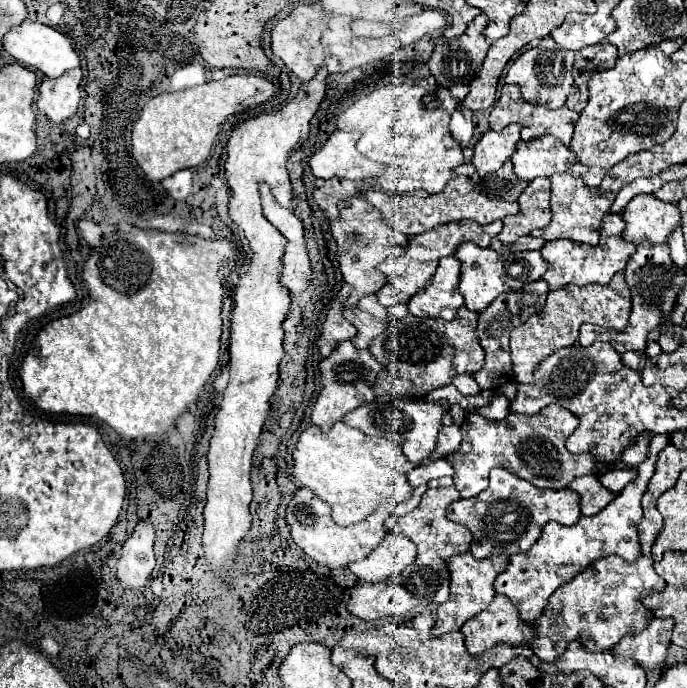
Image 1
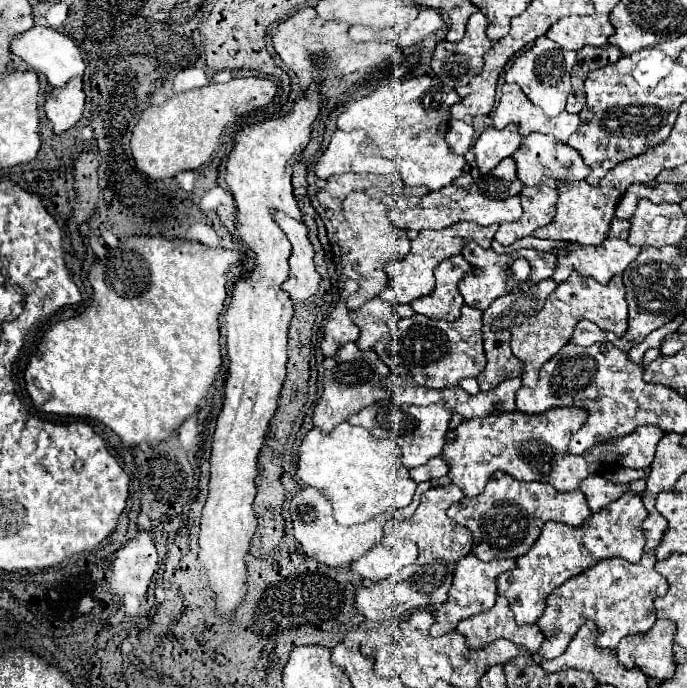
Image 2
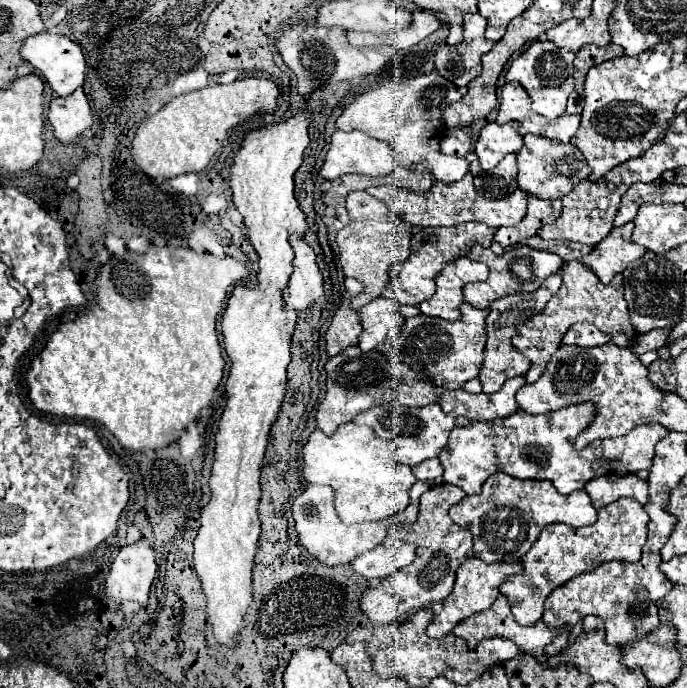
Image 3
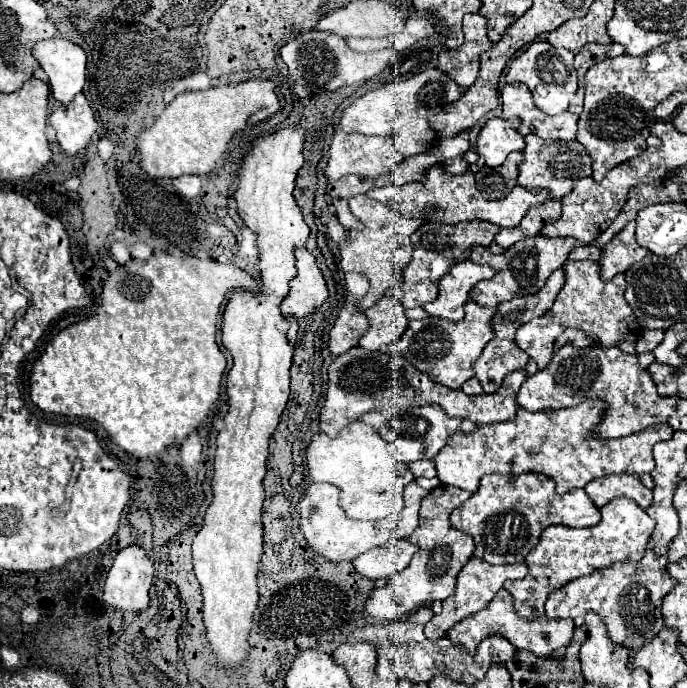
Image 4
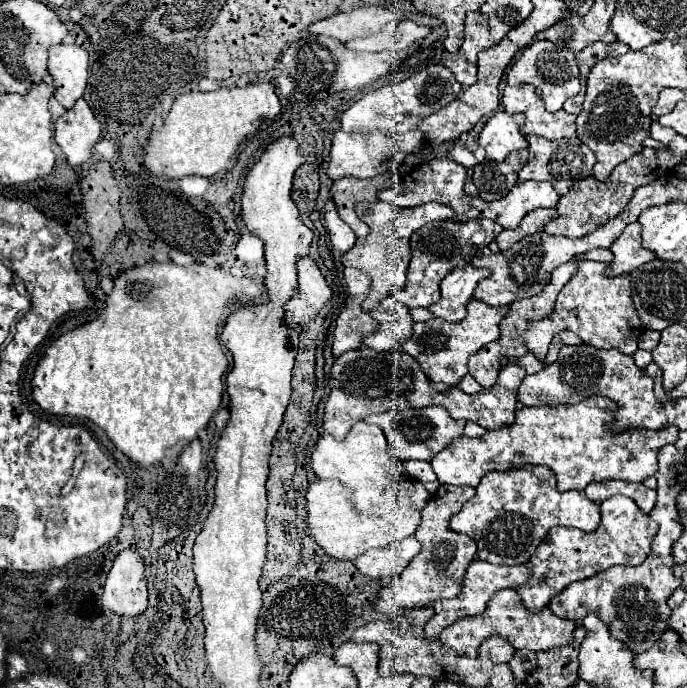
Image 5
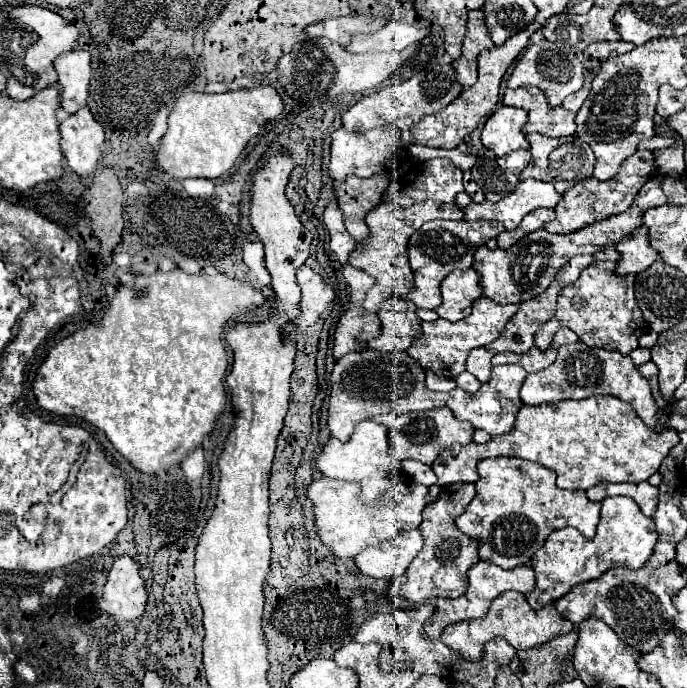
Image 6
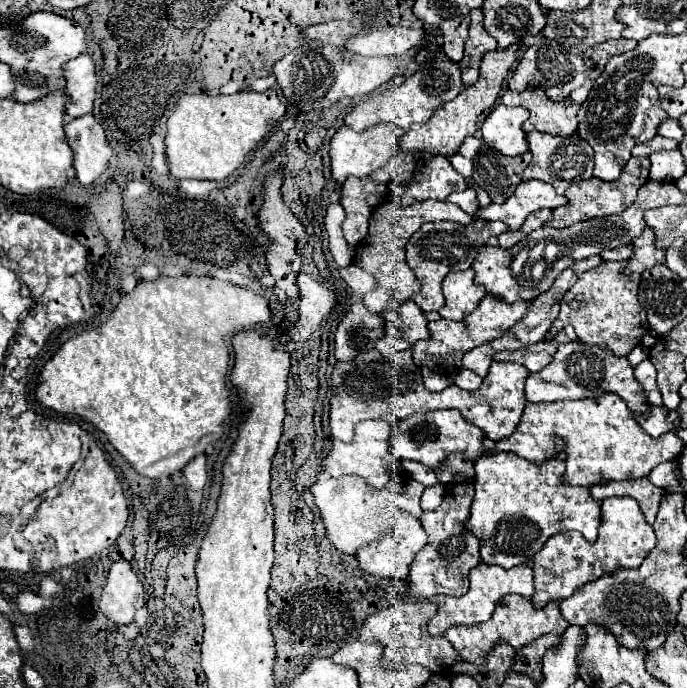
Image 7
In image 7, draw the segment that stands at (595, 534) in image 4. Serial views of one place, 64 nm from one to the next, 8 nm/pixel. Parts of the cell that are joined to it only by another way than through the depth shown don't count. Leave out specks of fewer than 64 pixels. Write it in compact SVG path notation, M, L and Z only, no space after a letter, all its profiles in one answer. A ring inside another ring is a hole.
M612 496L602 500L602 526L596 542L588 542L584 536L580 536L580 532L560 532L554 534L534 556L534 608L544 608L552 600L570 598L576 588L594 582L608 572L640 566L654 544L654 530L650 524L646 524L636 500L630 496Z

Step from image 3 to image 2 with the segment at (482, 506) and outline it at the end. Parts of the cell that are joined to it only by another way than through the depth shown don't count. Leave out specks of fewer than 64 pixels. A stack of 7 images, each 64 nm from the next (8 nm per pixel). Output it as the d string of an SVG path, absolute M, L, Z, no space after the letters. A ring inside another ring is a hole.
M494 472L488 480L484 492L476 498L464 496L460 502L448 508L448 516L472 530L474 542L472 552L484 560L498 560L498 558L518 558L530 550L530 546L540 536L540 530L546 522L564 522L570 526L582 526L590 516L590 508L586 496L580 490L574 492L556 492L550 484L542 482L522 482L506 472Z

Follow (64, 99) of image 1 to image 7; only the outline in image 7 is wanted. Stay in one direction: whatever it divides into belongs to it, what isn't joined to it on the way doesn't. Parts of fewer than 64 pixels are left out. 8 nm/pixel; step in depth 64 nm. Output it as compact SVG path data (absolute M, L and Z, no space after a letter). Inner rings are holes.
M86 114L70 120L64 130L68 144L74 150L78 182L86 188L92 188L108 174L110 160L114 156L114 150L106 142L104 128L92 114Z

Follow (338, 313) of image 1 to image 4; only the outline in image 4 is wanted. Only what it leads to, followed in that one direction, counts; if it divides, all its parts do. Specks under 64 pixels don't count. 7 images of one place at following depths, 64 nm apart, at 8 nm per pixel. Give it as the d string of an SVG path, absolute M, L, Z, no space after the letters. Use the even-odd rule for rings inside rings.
M346 304L340 310L340 316L334 322L334 328L330 330L330 342L328 348L332 352L332 356L340 356L344 352L348 352L350 348L358 346L360 336L364 336L364 332L368 332L368 318L366 314L354 304Z

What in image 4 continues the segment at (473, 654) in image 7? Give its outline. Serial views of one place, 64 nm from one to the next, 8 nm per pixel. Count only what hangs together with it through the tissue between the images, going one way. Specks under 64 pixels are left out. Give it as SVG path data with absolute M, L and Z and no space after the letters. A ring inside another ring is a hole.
M504 588L494 596L494 600L480 612L464 618L460 624L454 624L448 632L446 632L446 638L454 644L460 644L466 648L468 654L474 654L476 652L476 646L492 636L492 634L498 634L498 636L504 636L506 640L510 640L510 644L514 648L524 648L524 650L530 650L534 652L536 656L548 656L552 654L554 650L558 648L564 648L572 642L572 630L574 630L574 620L552 620L548 616L538 616L538 618L532 618L532 620L526 620L522 618L516 608L514 608L514 598L510 592L506 592Z

